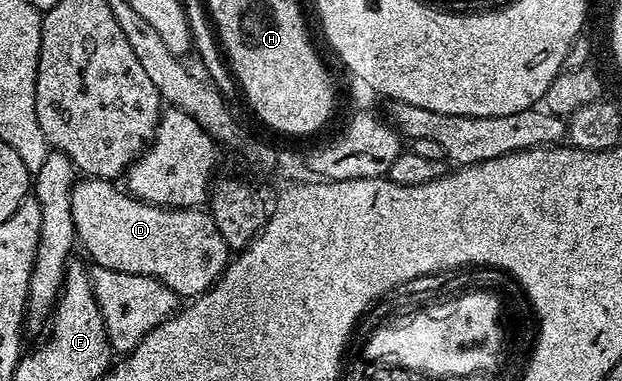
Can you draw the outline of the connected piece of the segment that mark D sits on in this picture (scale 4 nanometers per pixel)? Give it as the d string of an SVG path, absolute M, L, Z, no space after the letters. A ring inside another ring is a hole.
M81 177L72 188L72 220L76 229L76 241L93 259L95 265L110 268L114 272L130 272L150 276L166 288L173 290L181 299L191 300L197 294L209 290L224 272L230 261L230 251L218 224L204 208L177 208L155 206L138 200L127 189L116 187L115 181L107 178Z

